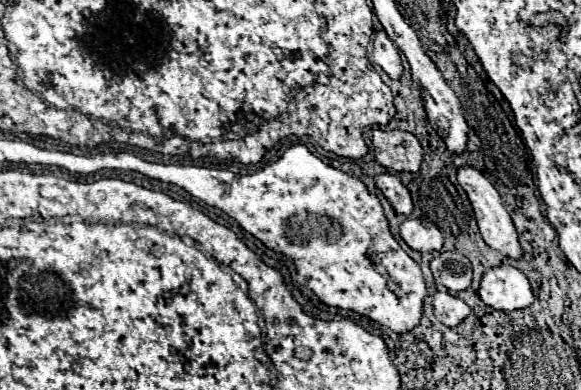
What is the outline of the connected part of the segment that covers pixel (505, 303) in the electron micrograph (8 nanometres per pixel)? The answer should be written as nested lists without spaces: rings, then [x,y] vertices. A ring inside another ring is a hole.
[[[512,265],[486,269],[480,281],[480,299],[500,311],[514,311],[532,305],[534,293],[526,275]]]

